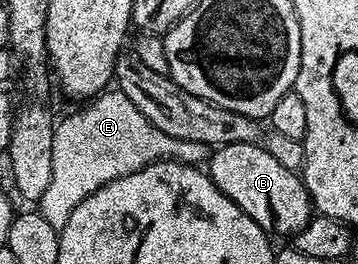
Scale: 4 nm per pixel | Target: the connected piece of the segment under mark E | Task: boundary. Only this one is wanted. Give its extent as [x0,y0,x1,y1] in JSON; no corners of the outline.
[38,89,210,231]

